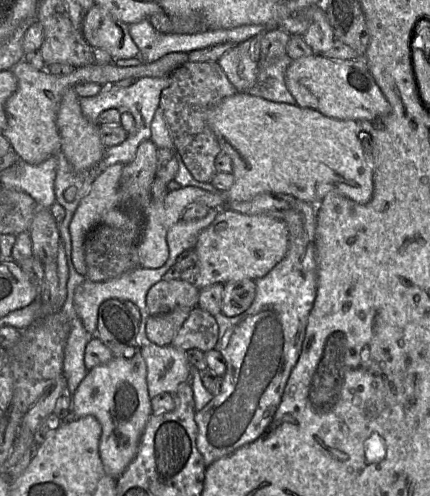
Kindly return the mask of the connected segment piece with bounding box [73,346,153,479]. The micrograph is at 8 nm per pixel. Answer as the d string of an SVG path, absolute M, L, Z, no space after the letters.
M140 347L135 353L114 356L108 363L88 370L73 394L73 412L78 418L94 416L102 426L99 453L107 475L118 479L135 458L141 436L153 411L147 387L147 367Z

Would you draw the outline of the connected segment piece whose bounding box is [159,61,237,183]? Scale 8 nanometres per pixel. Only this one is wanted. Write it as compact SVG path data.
M188 61L170 77L171 83L162 91L159 102L169 134L192 176L200 182L211 183L217 173L215 159L221 153L221 148L209 126L208 114L223 99L233 96L236 88L217 61Z

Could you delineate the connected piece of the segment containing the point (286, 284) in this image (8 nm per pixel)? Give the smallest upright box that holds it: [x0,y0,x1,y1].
[195,201,316,467]

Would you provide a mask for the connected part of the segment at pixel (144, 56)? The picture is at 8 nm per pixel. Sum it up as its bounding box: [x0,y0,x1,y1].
[129,19,265,63]

